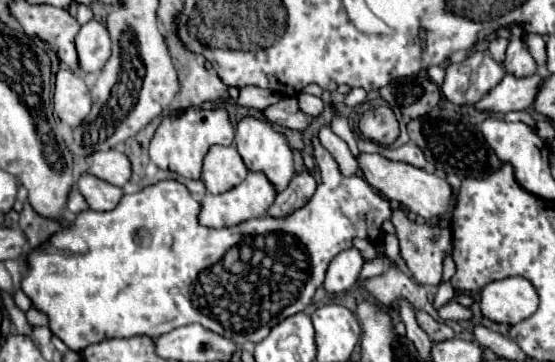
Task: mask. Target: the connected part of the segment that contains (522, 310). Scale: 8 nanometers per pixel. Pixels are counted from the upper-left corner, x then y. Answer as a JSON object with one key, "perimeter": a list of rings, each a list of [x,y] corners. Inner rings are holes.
{"perimeter":[[[525,277],[491,281],[481,291],[481,313],[495,323],[515,325],[537,311],[537,291]]]}

